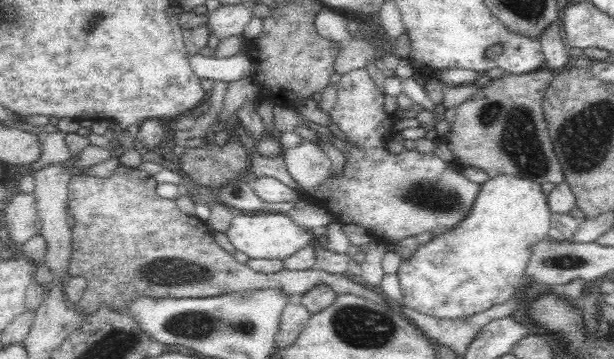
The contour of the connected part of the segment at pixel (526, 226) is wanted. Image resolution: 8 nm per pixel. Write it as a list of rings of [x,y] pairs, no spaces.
[[[499,174],[481,184],[472,210],[454,229],[433,235],[426,244],[419,245],[409,258],[400,262],[397,276],[402,302],[407,308],[437,318],[465,318],[507,302],[519,286],[529,262],[529,248],[548,238],[551,211],[547,196],[537,180]]]

